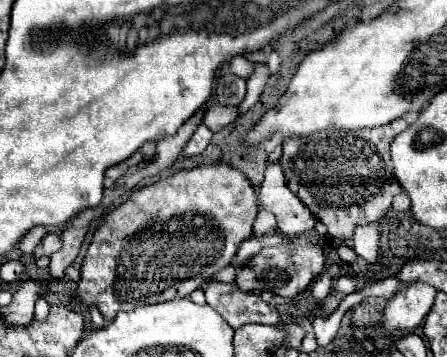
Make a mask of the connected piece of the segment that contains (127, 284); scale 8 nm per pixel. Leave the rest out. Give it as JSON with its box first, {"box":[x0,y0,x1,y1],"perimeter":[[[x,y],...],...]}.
{"box":[77,166,257,320],"perimeter":[[[199,166],[149,184],[117,206],[97,228],[81,266],[77,298],[85,308],[95,306],[105,320],[113,320],[121,310],[185,298],[231,264],[239,244],[253,236],[255,216],[257,200],[251,182],[243,172],[229,166]]]}

